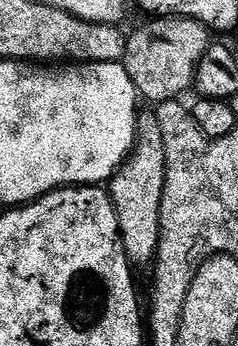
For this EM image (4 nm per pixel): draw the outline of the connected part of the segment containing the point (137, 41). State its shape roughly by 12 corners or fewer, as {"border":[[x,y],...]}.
{"border":[[149,20],[125,39],[123,65],[152,104],[194,85],[211,31]]}

